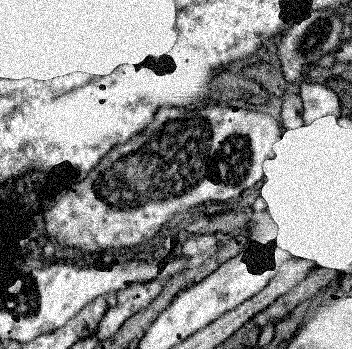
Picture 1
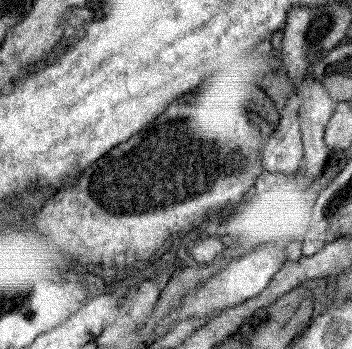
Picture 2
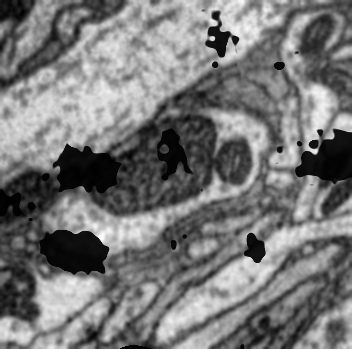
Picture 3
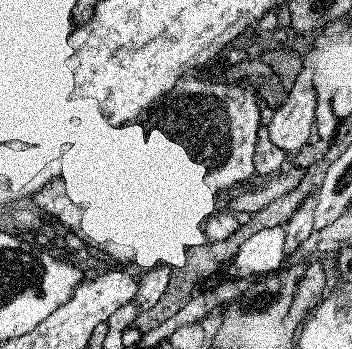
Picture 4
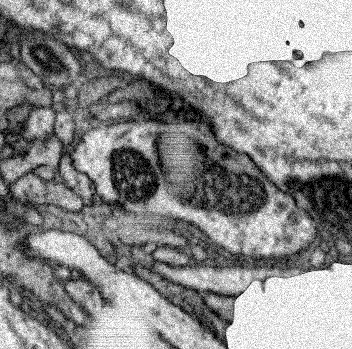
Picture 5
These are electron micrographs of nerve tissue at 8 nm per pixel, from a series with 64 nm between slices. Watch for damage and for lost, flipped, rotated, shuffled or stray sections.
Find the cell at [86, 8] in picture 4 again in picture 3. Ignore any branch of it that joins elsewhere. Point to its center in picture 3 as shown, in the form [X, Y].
[67, 24]

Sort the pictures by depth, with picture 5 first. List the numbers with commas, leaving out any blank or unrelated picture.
5, 1, 3, 2, 4

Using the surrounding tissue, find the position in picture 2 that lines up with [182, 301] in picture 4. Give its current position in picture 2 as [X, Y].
[170, 325]

